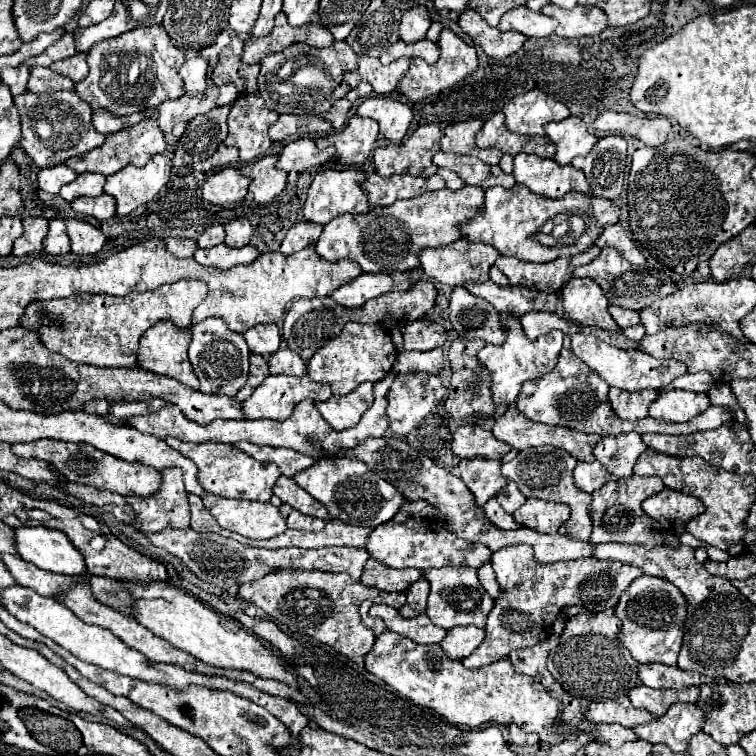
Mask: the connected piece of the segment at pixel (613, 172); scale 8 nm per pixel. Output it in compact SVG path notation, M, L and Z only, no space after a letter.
M604 136L588 152L588 156L578 156L572 160L572 166L586 174L594 196L608 200L618 198L624 184L626 148L626 138Z

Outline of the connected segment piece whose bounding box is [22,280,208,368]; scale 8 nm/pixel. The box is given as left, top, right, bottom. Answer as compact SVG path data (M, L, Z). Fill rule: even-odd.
M178 280L174 284L164 284L156 290L146 290L146 292L130 292L124 298L108 298L104 294L72 294L68 298L56 298L56 300L48 300L48 302L32 302L26 308L24 314L24 322L22 328L32 328L32 330L40 330L42 342L48 346L48 350L58 352L62 356L66 356L72 362L78 364L90 364L90 366L110 366L110 368L120 368L120 366L136 366L136 346L140 336L154 326L160 320L170 320L176 328L190 328L192 326L192 312L194 308L204 300L204 294L208 292L208 286L204 286L204 282L196 282L196 280ZM38 310L46 310L50 316L54 316L60 324L62 330L54 328L54 326L38 326Z

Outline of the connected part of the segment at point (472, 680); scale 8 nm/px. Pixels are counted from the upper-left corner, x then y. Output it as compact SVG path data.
M386 630L376 638L374 648L366 654L366 670L390 684L402 696L410 698L414 704L430 708L444 716L452 726L468 726L478 728L484 724L516 724L524 732L538 734L542 742L558 744L568 734L578 730L570 730L562 724L560 714L564 706L556 702L538 680L530 676L516 674L508 660L494 662L484 668L468 670L462 662L452 662L446 658L440 646L420 646L408 638L400 638L400 634Z

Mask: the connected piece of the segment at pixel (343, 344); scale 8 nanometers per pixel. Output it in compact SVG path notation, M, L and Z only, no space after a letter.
M348 322L338 338L330 340L324 348L320 348L308 360L308 376L316 382L328 384L332 388L334 396L350 394L362 382L382 380L392 370L394 352L396 352L396 348L394 348L392 338L384 326Z

